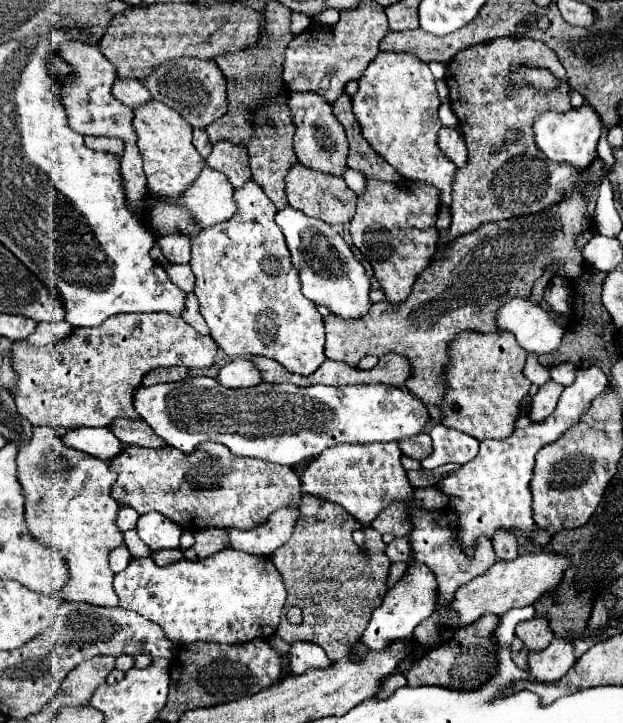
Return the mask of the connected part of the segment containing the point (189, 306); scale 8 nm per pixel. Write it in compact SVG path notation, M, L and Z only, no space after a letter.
M187 292L187 294L185 294L185 308L183 308L183 312L181 312L181 318L183 318L187 324L191 324L197 332L209 334L209 328L207 328L203 316L201 316L201 312L199 312L197 296L195 296L193 292Z

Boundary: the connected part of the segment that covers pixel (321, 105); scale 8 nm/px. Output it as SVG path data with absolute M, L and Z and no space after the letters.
M291 92L287 102L291 108L291 116L293 116L293 126L295 126L293 144L295 144L295 154L297 154L299 162L313 170L329 172L329 174L341 178L341 174L347 168L349 144L347 144L343 126L335 120L335 116L331 112L331 104L327 104L315 92Z

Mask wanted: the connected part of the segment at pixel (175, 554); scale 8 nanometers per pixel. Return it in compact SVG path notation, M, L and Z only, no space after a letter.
M157 550L157 552L151 554L151 558L159 566L165 566L165 564L171 564L171 562L179 562L183 558L183 552L181 550Z

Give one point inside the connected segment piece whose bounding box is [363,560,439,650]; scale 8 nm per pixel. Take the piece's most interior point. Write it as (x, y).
(414, 596)

